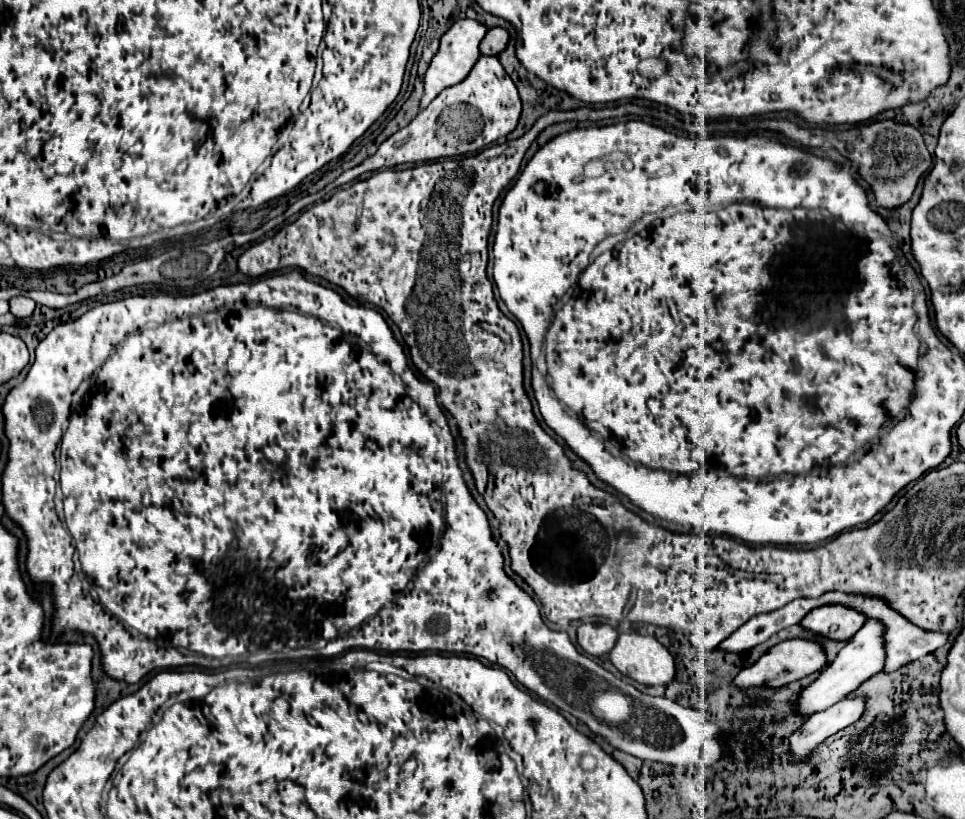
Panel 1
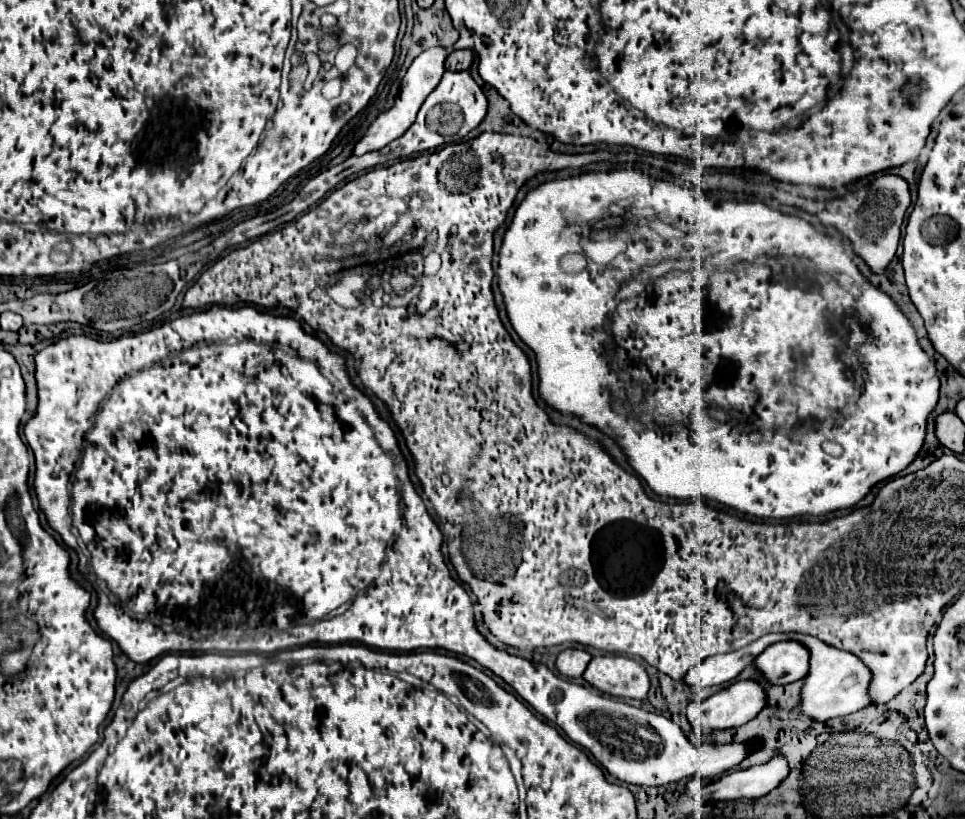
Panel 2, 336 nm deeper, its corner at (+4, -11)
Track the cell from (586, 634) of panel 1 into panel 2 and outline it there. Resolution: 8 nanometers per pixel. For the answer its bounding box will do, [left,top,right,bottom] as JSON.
[556,648,592,678]

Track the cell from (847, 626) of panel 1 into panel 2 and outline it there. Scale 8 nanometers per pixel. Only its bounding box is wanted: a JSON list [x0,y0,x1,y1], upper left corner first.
[754,640,810,684]

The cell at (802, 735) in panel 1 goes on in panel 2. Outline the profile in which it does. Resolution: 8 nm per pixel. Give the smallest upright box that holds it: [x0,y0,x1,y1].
[686,752,790,800]

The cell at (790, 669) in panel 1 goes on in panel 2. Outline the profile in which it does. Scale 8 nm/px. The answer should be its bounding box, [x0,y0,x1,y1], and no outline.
[688,680,768,732]

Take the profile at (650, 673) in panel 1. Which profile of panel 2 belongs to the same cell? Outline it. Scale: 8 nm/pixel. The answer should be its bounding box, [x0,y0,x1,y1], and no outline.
[584,654,650,700]

